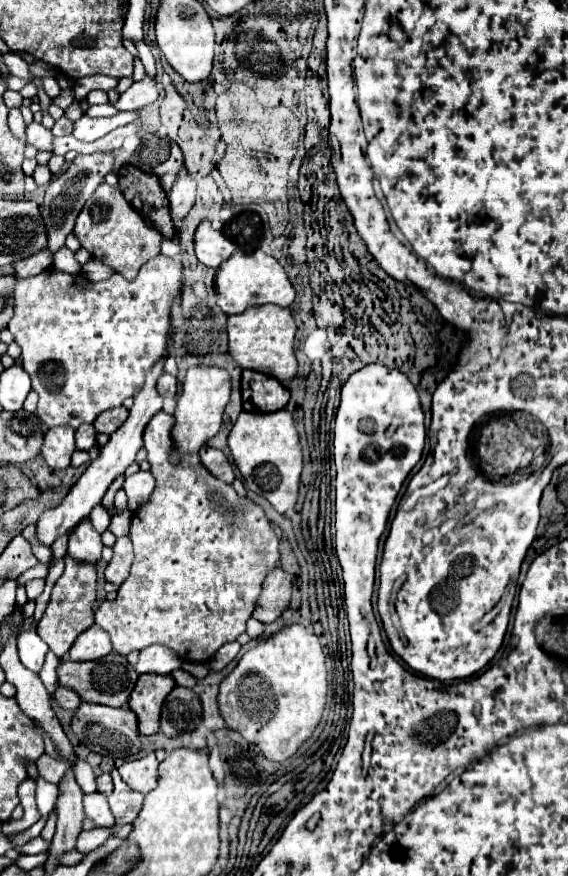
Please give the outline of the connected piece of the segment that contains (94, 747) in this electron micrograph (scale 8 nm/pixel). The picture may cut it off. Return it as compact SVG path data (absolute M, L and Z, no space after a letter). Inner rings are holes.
M82 701L82 705L74 711L72 731L78 735L78 739L90 751L104 755L104 757L132 759L142 751L142 743L138 737L140 733L138 733L138 725L136 725L136 713L130 709L114 709L114 707Z

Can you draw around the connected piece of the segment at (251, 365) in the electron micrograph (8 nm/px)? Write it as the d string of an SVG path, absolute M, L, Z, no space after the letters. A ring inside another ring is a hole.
M276 305L250 307L240 315L228 317L228 337L230 337L230 355L242 369L264 371L264 375L272 375L280 379L280 383L290 381L298 373L298 361L294 357L294 335L296 323L290 309L282 309Z

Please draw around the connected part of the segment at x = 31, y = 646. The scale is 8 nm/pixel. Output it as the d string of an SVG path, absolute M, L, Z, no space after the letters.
M22 631L18 637L18 653L20 653L20 661L34 673L38 673L44 665L46 653L48 653L48 645L38 637L36 631Z

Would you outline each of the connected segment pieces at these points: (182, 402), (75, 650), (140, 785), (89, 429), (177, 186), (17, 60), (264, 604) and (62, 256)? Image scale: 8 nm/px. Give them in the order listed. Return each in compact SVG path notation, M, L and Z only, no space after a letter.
M220 367L188 369L182 395L178 397L178 405L174 411L174 417L176 417L176 425L172 429L172 441L176 449L174 459L184 453L196 453L206 445L210 437L218 433L218 429L222 427L222 415L224 415L224 407L228 405L230 391L232 391L232 383L230 383L230 373L226 369L220 369Z
M92 625L74 641L72 649L68 651L68 659L70 661L96 661L96 659L106 657L110 651L112 651L110 635L102 627Z
M148 753L142 759L126 761L120 769L122 779L138 793L148 793L156 789L158 783L158 759L154 753Z
M84 425L76 429L76 449L80 451L90 451L96 445L96 429L94 425Z
M182 169L170 193L170 215L174 223L180 223L188 215L188 211L194 205L194 199L196 199L196 181L186 169Z
M8 53L8 55L4 55L4 63L6 63L8 69L12 71L12 75L22 77L22 79L30 79L28 63L26 63L18 53Z
M276 567L264 579L262 595L256 603L252 617L262 623L272 623L288 609L290 599L292 599L292 575Z
M62 247L54 255L54 267L64 271L64 273L70 273L70 275L78 275L78 271L80 271L80 263L74 259L74 253L68 251L66 247Z

